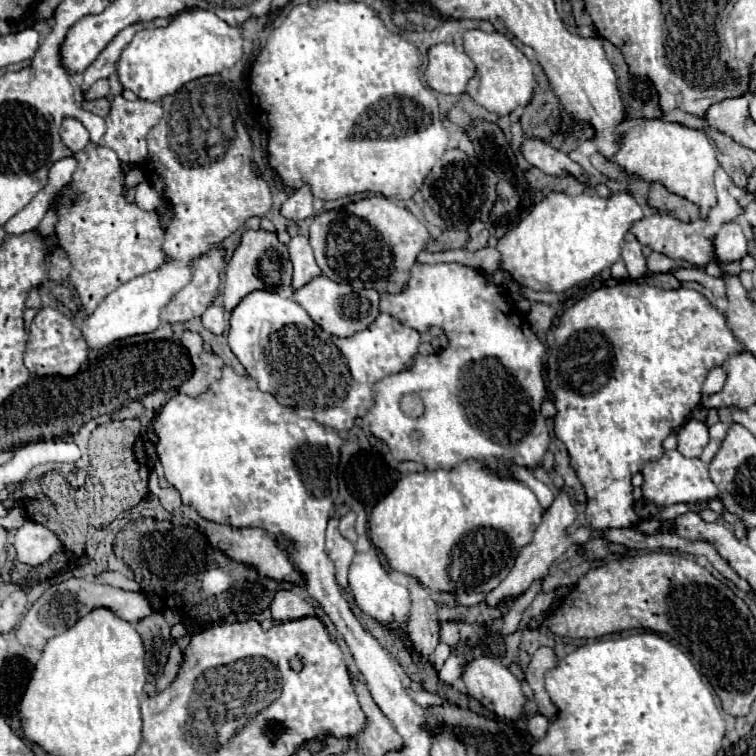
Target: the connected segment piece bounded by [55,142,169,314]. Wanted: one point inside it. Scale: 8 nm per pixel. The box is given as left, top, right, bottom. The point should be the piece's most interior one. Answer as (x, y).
(109, 241)

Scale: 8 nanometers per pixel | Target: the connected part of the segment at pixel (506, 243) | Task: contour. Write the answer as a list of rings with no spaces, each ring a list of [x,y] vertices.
[[[565,192],[547,194],[503,240],[499,240],[497,250],[501,252],[503,270],[517,280],[521,286],[537,292],[565,292],[579,282],[595,278],[599,272],[611,268],[621,256],[621,244],[625,234],[631,230],[633,222],[645,216],[643,208],[627,192],[615,192],[601,198],[591,192],[577,196],[567,196]]]

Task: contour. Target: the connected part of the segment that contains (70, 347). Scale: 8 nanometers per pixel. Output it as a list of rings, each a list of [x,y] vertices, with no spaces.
[[[41,308],[31,322],[29,342],[25,348],[25,366],[35,376],[75,376],[87,362],[87,344],[81,338],[81,330],[59,310]]]

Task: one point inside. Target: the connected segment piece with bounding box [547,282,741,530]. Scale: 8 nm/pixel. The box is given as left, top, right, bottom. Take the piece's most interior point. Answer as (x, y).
(627, 363)

